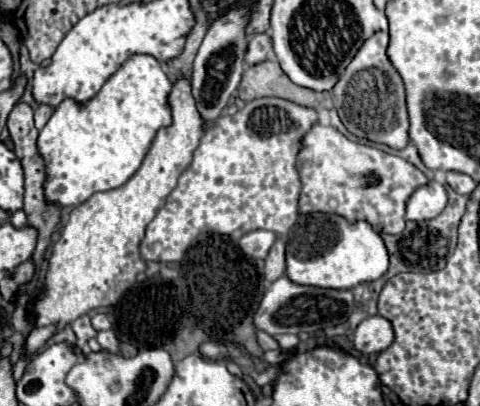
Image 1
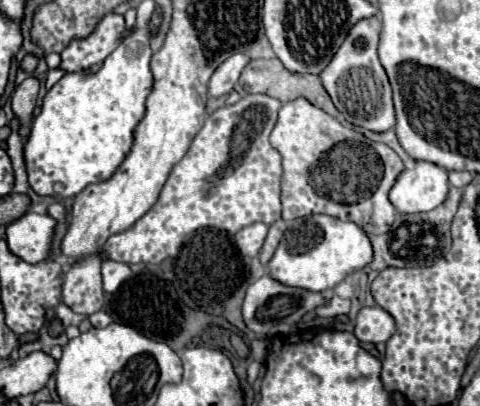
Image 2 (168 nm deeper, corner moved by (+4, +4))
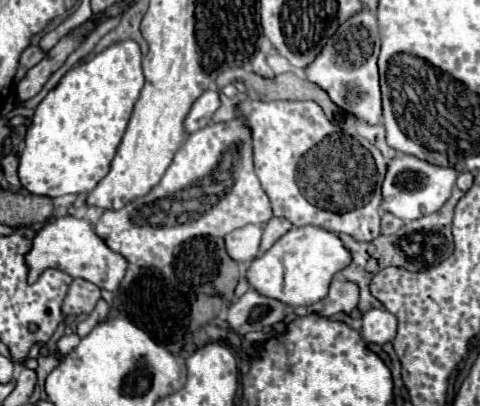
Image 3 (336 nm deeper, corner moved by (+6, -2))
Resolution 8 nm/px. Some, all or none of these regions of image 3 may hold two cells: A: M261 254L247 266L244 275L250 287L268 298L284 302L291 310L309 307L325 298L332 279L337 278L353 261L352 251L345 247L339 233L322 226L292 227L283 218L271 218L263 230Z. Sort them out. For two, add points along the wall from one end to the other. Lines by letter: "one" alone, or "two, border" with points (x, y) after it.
A: two, border (292, 227), (277, 240), (263, 254)

